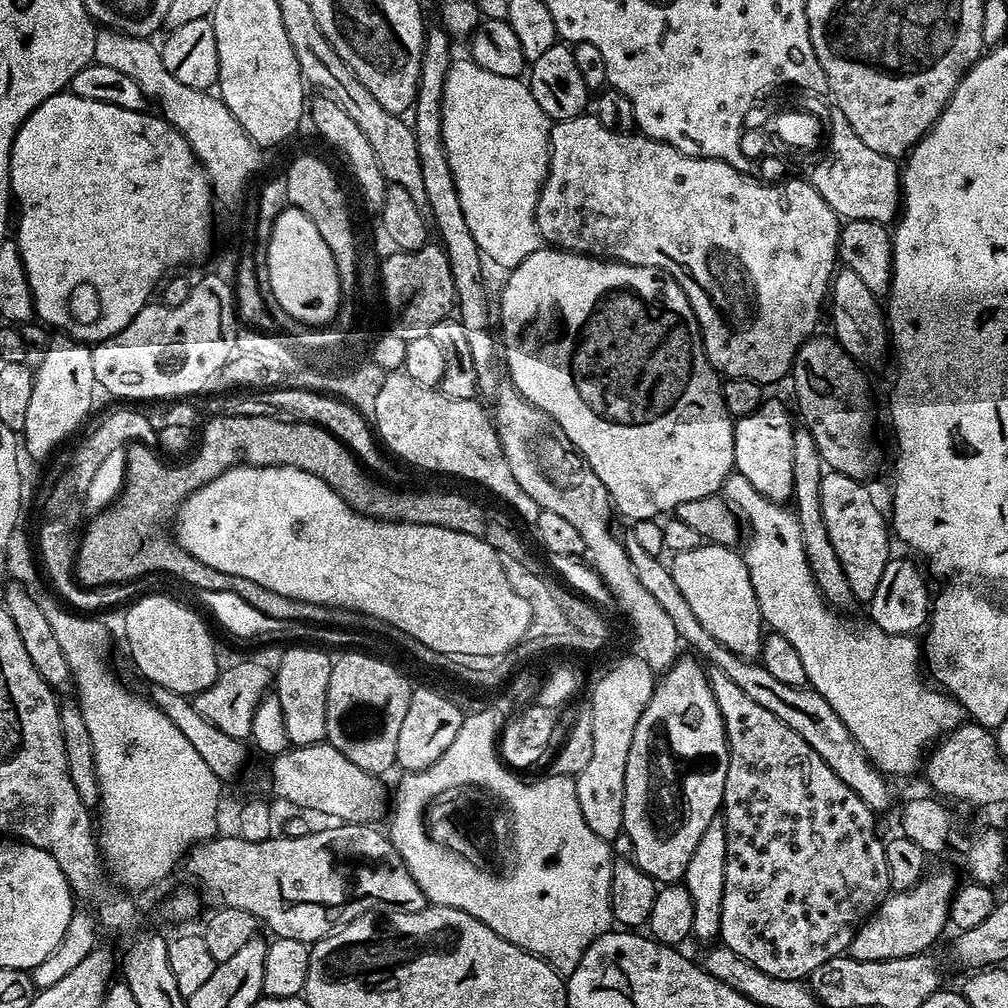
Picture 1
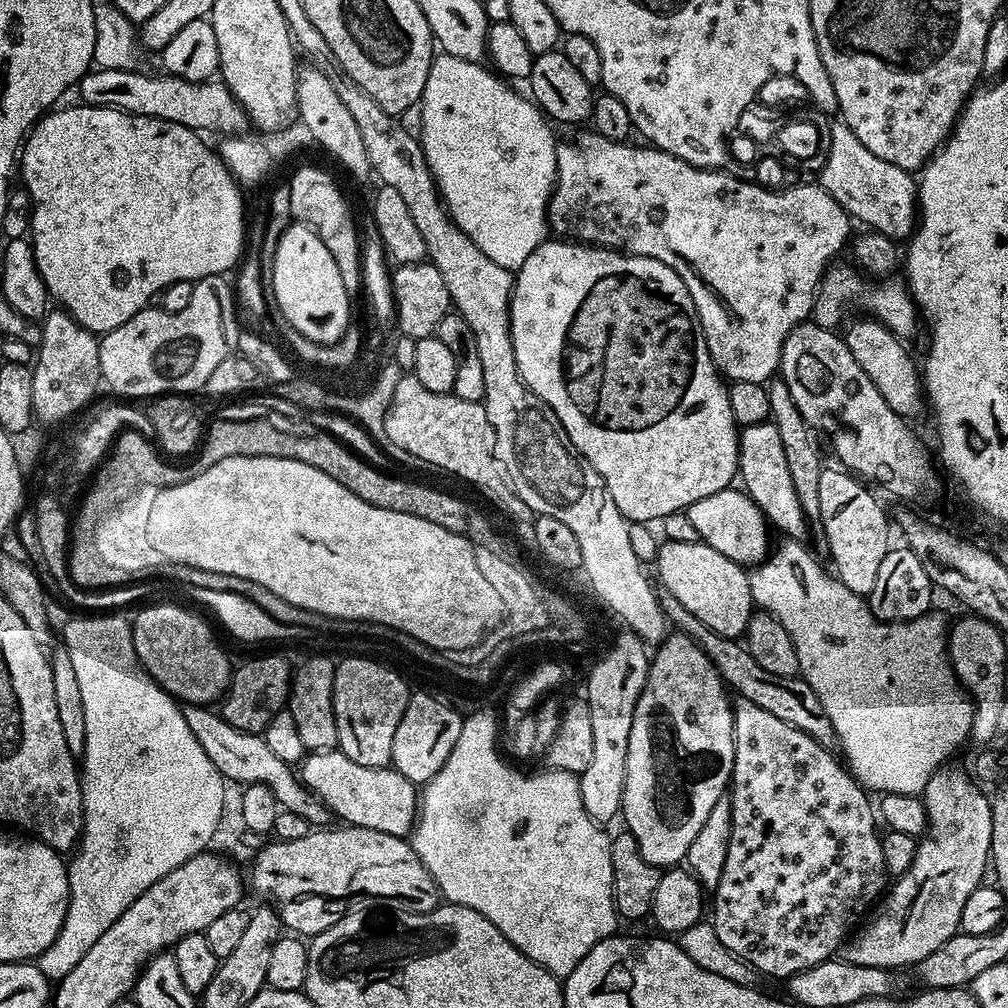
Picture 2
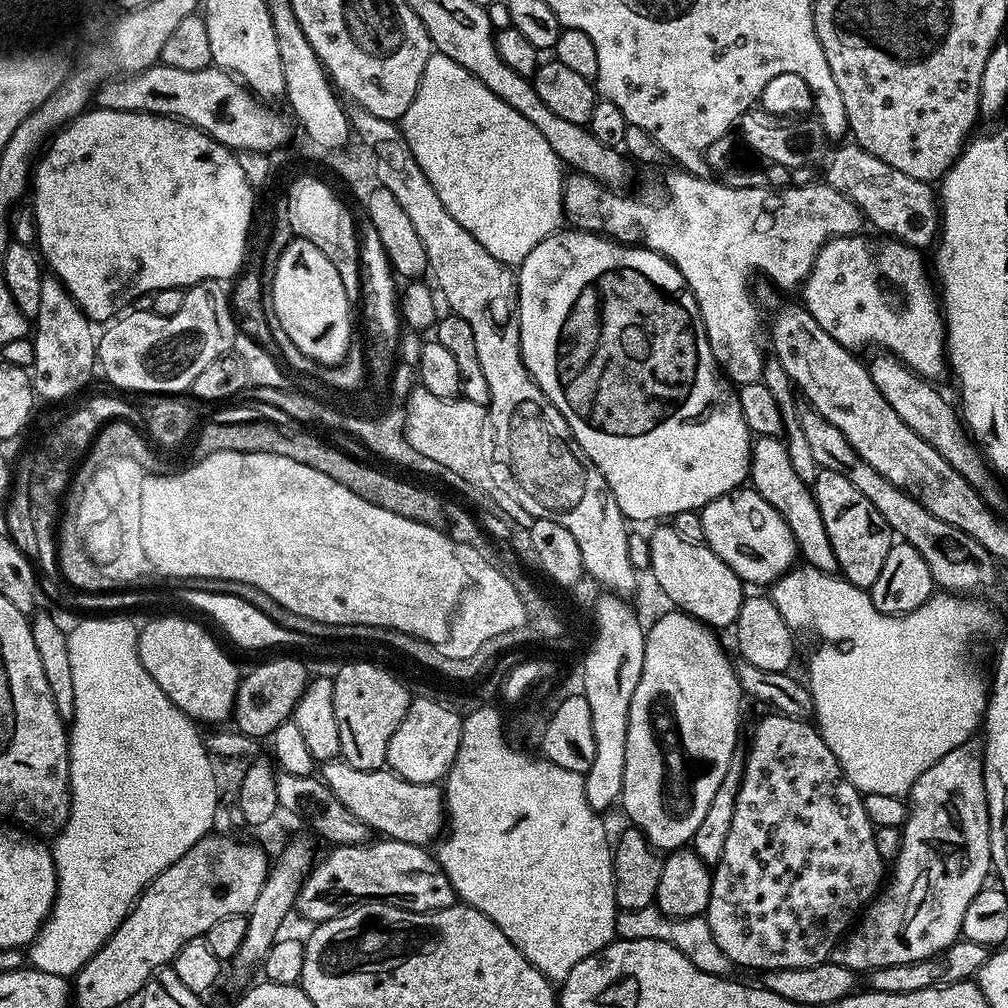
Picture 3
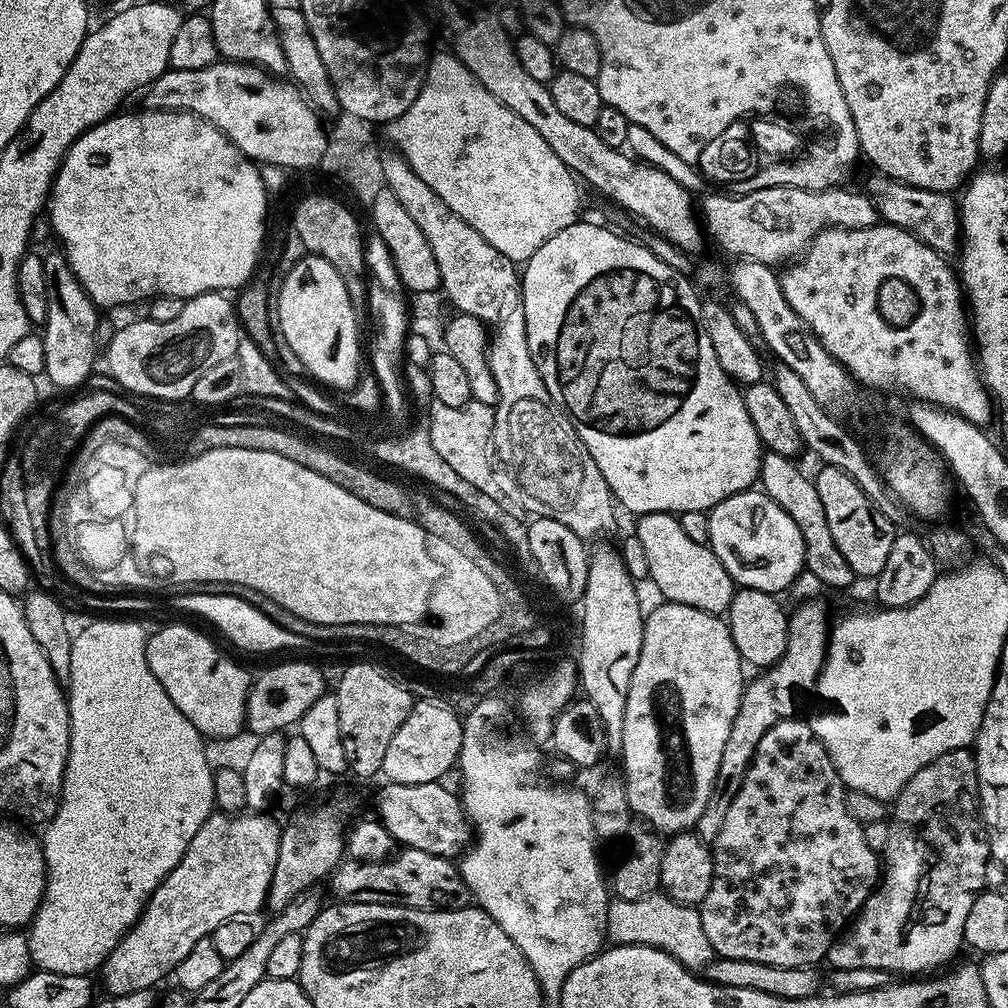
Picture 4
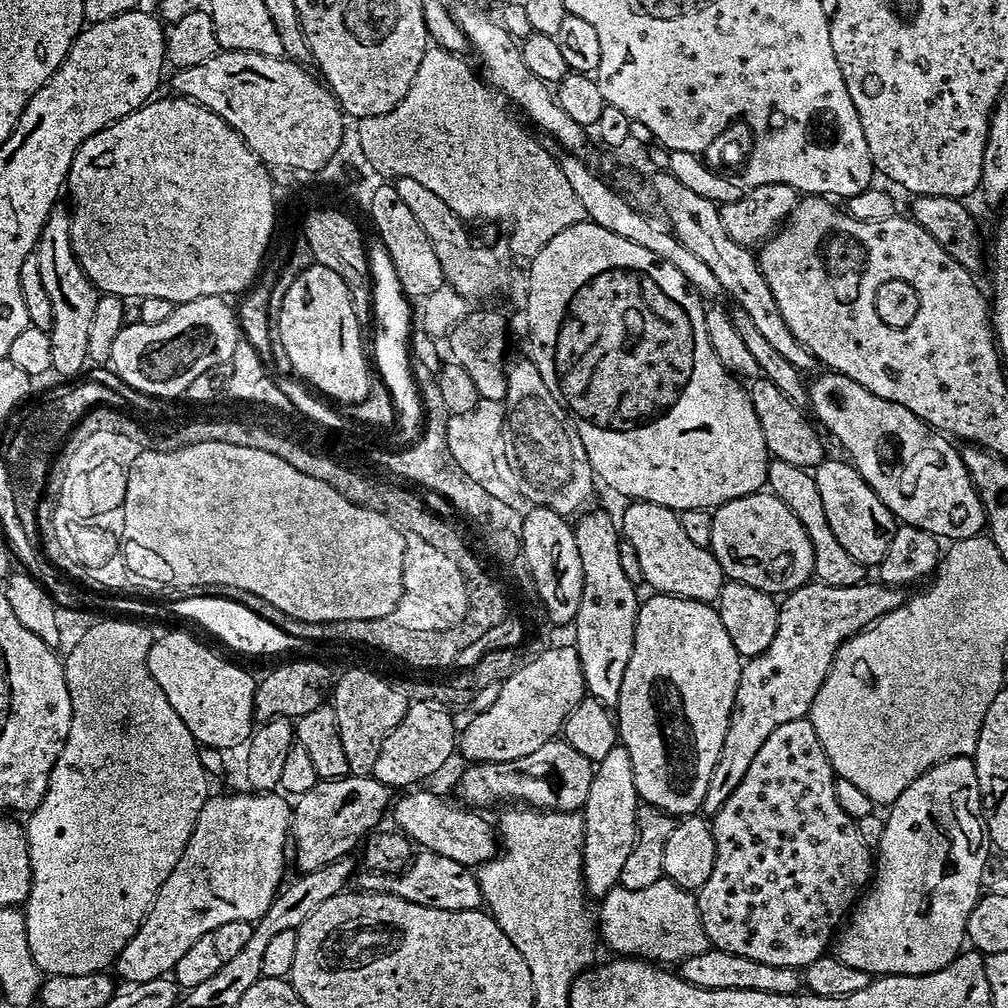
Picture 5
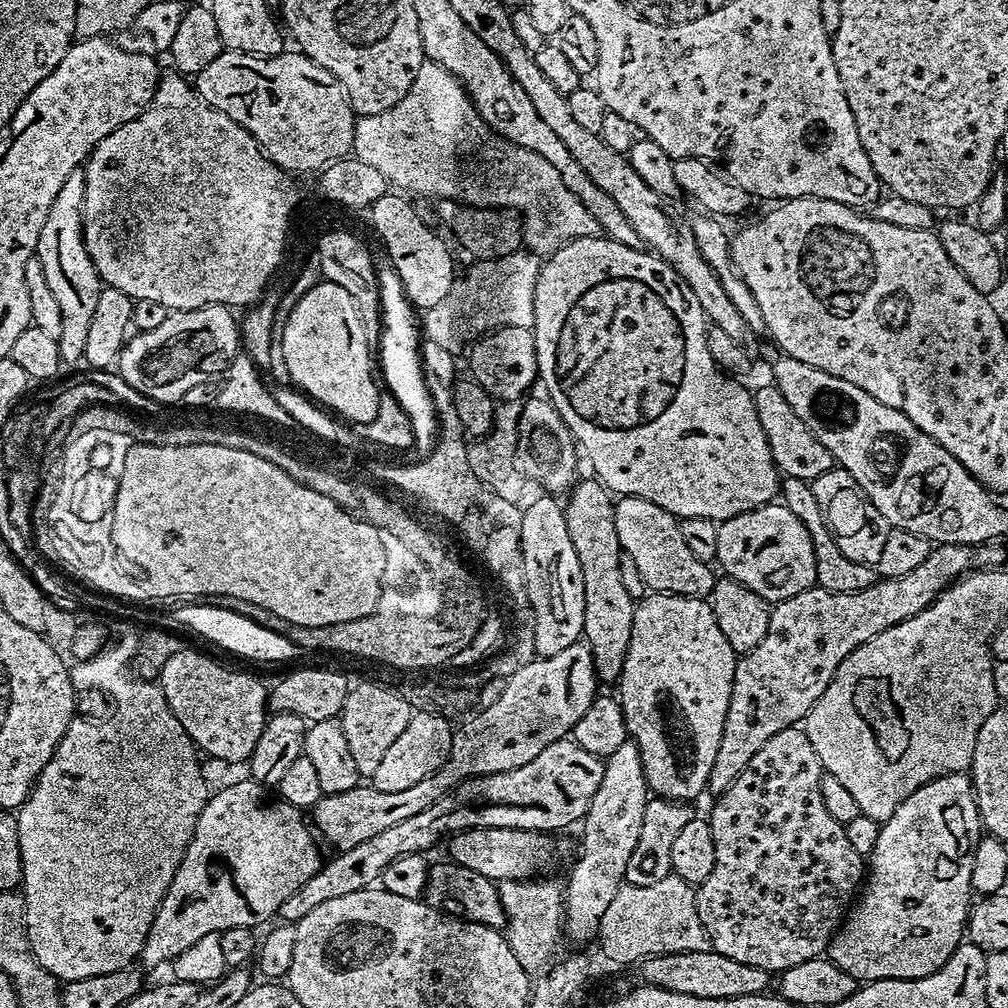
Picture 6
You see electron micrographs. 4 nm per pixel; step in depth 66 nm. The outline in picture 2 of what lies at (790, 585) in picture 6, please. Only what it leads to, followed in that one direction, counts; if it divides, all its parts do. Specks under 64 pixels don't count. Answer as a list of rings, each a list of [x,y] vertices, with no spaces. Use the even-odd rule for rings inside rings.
[[[729,486],[707,498],[700,498],[685,509],[685,512],[703,543],[730,558],[735,564],[750,568],[767,559],[770,551],[770,526],[764,512],[748,494],[741,489],[734,489],[735,487]]]

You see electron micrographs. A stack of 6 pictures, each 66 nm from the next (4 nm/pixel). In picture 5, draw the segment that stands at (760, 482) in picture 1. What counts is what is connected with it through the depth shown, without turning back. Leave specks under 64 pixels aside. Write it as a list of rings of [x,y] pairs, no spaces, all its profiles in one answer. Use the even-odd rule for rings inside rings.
[[[773,459],[768,466],[767,487],[790,508],[809,535],[809,540],[813,544],[813,573],[819,583],[835,588],[865,583],[865,565],[850,558],[850,554],[846,554],[842,542],[834,538],[834,530],[830,530],[830,522],[826,522],[826,514],[822,510],[822,497],[818,494],[818,482],[809,469],[790,466],[790,462]]]

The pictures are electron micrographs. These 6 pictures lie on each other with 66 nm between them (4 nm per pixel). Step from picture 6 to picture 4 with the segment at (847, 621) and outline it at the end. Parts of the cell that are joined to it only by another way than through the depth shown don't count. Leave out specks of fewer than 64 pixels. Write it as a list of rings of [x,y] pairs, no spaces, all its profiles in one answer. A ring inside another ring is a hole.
[[[808,598],[805,604],[800,604],[788,618],[788,641],[780,659],[771,668],[765,668],[756,677],[749,679],[744,686],[744,693],[738,706],[738,714],[734,714],[734,726],[722,750],[718,776],[715,778],[714,790],[710,794],[710,802],[706,802],[706,810],[702,810],[702,818],[698,818],[695,833],[705,842],[714,842],[718,832],[726,823],[726,814],[730,811],[730,802],[734,802],[734,795],[742,788],[746,770],[753,760],[758,743],[762,740],[766,730],[778,722],[795,717],[796,700],[804,696],[804,692],[811,693],[816,686],[816,679],[824,668],[824,657],[828,654],[830,639],[830,620],[828,612],[816,601]]]

